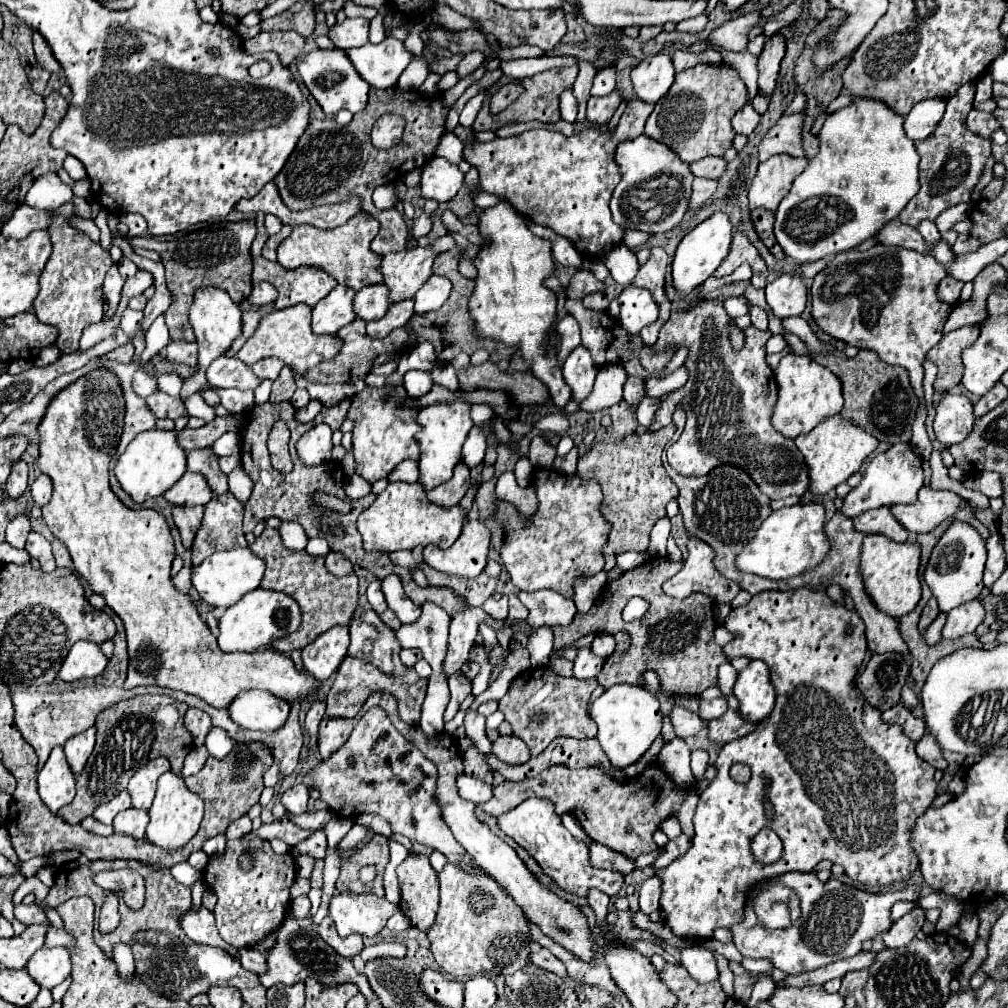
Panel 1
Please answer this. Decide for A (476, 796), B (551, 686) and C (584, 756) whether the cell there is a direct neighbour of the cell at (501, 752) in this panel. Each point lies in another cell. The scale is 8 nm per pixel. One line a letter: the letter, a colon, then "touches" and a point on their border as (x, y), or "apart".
A: apart
B: touches (522, 741)
C: touches (508, 763)

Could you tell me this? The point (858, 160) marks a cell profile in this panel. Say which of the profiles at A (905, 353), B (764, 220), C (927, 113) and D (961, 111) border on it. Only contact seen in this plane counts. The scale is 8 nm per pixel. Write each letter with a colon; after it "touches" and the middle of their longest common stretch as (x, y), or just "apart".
A: touches (840, 252)
B: touches (776, 238)
C: touches (905, 130)
D: touches (918, 178)

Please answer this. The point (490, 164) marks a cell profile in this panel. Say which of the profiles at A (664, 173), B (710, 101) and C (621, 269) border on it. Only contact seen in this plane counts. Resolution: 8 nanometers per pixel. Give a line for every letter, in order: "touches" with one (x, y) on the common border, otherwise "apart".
A: touches (619, 181)
B: touches (646, 119)
C: touches (611, 249)

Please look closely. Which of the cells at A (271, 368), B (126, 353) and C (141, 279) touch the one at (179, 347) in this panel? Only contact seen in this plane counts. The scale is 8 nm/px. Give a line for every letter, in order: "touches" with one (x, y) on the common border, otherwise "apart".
A: apart
B: apart
C: apart

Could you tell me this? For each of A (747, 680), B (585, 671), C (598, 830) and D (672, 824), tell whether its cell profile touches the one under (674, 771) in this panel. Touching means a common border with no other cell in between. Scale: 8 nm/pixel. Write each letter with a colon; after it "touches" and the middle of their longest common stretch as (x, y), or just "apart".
A: apart
B: apart
C: touches (670, 775)
D: apart

